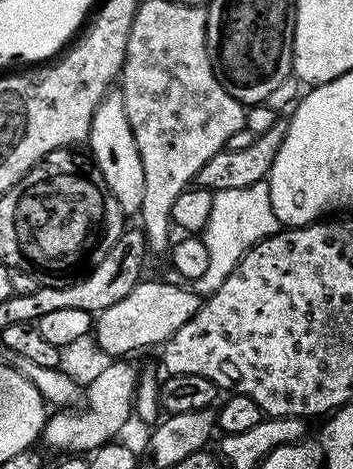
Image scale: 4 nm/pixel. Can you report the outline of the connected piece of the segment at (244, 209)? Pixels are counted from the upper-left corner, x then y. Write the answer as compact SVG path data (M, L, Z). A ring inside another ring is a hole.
M269 182L248 185L248 189L224 189L214 192L212 217L204 238L208 245L208 276L215 284L223 283L235 271L238 263L255 245L278 234L280 224L272 209Z

